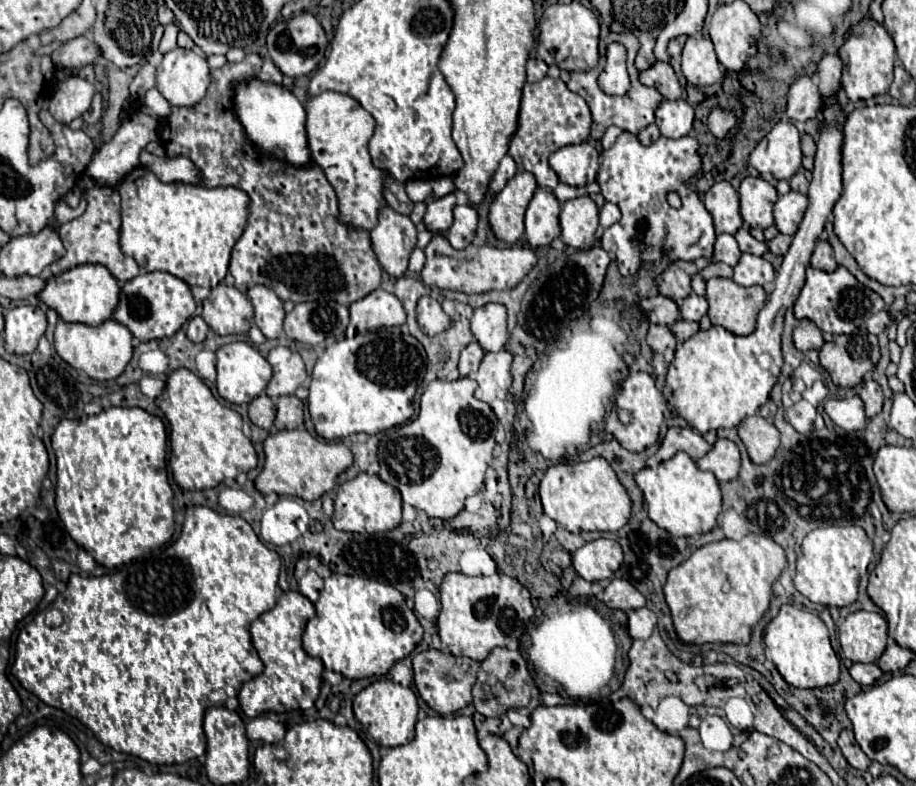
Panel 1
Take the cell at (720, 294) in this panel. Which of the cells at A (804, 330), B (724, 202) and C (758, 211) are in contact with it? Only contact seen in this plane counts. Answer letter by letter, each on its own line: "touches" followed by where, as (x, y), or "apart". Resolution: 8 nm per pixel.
A: apart
B: apart
C: apart

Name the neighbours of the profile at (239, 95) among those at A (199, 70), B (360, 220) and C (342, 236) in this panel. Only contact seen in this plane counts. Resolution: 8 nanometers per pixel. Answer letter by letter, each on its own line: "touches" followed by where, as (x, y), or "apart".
A: apart
B: touches (306, 133)
C: touches (249, 139)

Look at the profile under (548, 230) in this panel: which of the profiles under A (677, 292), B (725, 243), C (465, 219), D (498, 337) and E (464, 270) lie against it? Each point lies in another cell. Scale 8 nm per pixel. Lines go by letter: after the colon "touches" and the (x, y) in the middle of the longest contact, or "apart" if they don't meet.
A: apart
B: apart
C: apart
D: apart
E: touches (531, 247)

